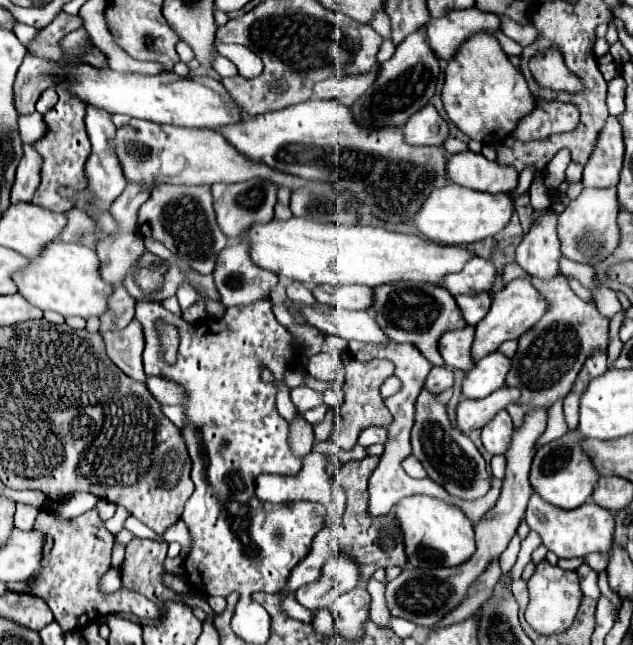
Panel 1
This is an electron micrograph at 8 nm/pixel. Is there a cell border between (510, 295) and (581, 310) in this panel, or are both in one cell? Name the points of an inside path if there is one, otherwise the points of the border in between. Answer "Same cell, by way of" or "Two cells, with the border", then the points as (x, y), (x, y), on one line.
Two cells, with the border (528, 279), (532, 282), (532, 285), (536, 286), (536, 289), (540, 290), (540, 293), (549, 303), (548, 312), (545, 312), (542, 319), (538, 321)

